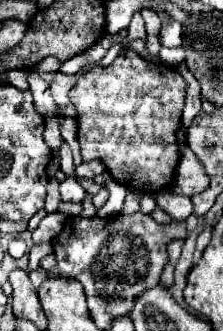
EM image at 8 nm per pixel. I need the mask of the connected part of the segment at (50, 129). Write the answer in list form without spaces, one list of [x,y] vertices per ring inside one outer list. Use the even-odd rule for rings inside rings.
[[[59,116],[59,118],[45,118],[45,142],[49,144],[49,148],[53,152],[57,152],[61,148],[61,124],[63,124],[65,116]]]

